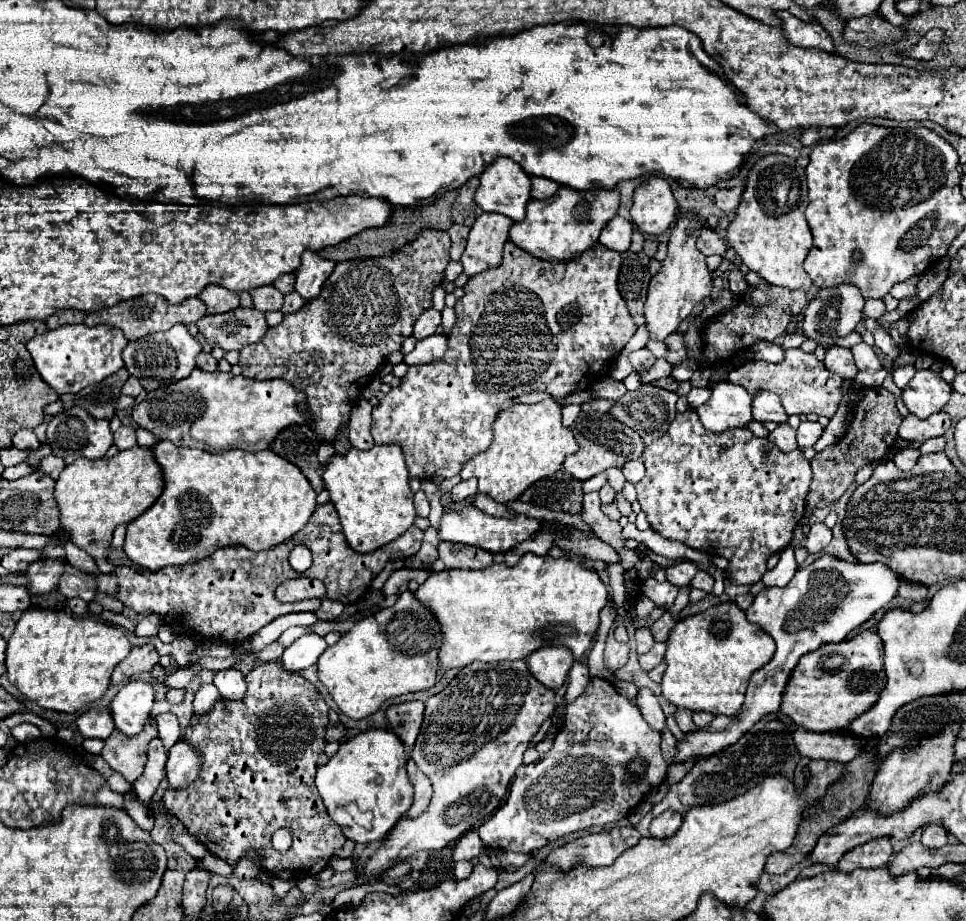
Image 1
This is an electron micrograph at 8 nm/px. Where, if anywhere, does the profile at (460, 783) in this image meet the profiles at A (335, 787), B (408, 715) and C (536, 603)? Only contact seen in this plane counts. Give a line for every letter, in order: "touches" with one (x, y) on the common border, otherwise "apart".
A: touches (393, 827)
B: touches (420, 727)
C: touches (491, 662)

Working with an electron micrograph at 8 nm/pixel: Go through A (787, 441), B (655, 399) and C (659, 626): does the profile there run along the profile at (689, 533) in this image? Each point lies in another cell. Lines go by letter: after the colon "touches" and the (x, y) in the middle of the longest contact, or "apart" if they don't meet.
A: touches (779, 448)
B: touches (664, 433)
C: apart

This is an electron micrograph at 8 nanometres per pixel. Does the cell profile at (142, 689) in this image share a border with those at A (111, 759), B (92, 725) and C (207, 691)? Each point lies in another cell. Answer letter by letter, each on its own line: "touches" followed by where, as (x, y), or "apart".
A: touches (136, 733)
B: touches (112, 717)
C: apart

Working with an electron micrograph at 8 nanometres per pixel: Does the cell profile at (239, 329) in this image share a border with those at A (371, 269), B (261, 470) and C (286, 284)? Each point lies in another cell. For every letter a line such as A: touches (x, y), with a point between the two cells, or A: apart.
A: touches (255, 343)
B: apart
C: apart

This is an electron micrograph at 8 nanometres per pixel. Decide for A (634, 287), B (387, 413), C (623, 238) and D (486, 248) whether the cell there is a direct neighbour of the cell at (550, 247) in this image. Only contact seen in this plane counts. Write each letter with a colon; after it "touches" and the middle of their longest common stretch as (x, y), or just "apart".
A: apart
B: touches (546, 259)
C: touches (605, 226)
D: touches (509, 230)

